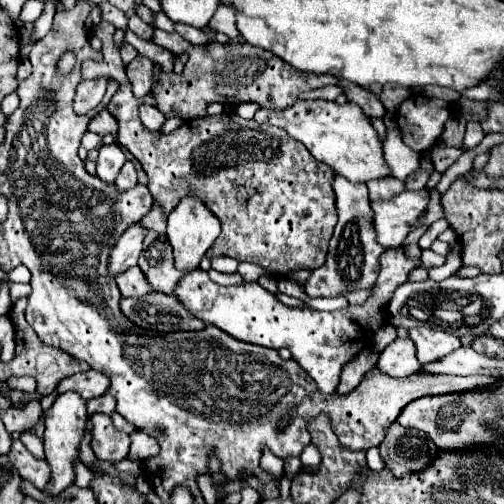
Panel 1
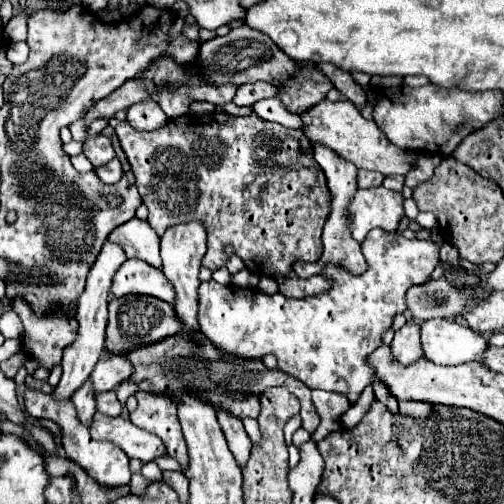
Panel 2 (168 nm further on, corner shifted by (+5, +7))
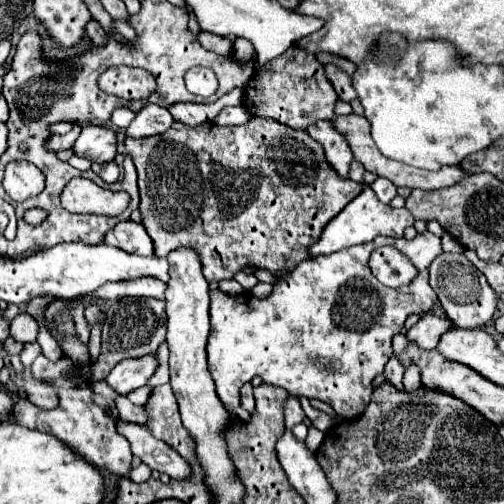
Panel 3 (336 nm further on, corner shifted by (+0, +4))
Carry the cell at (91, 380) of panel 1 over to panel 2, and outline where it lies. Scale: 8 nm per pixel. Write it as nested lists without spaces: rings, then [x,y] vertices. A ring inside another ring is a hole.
[[[114,356],[114,358],[102,358],[96,364],[96,372],[92,372],[92,386],[94,392],[106,392],[112,390],[114,386],[118,386],[122,380],[126,380],[126,376],[130,376],[130,364],[126,364],[126,360],[122,360],[122,356]]]

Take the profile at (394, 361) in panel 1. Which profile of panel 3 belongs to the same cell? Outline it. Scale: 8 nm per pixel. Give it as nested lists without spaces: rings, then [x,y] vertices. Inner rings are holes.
[[[425,313],[409,331],[407,339],[417,343],[421,349],[435,349],[441,335],[449,331],[453,323],[445,315],[435,315],[435,313]]]

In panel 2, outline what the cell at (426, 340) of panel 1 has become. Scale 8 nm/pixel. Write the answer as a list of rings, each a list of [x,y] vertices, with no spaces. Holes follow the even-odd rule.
[[[426,320],[420,326],[424,358],[434,364],[464,364],[480,360],[486,340],[482,334],[472,332],[466,324],[450,320]]]

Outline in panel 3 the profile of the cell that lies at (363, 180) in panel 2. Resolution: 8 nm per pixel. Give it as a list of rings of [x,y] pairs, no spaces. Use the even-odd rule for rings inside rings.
[[[357,159],[351,161],[351,169],[349,169],[349,179],[355,181],[355,183],[365,183],[365,185],[371,185],[377,177],[371,175]]]

